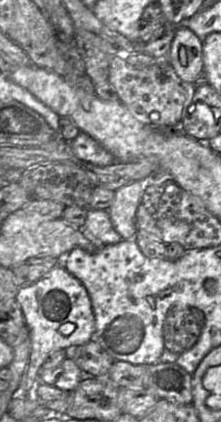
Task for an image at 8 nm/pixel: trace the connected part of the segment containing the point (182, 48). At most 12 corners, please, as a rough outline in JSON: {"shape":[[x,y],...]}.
{"shape":[[180,27],[165,59],[192,84],[204,69],[203,43]]}

